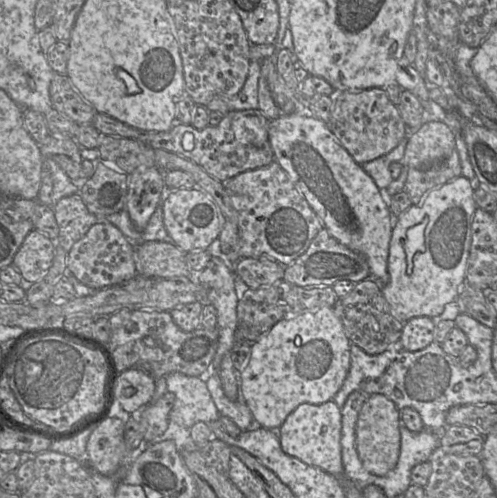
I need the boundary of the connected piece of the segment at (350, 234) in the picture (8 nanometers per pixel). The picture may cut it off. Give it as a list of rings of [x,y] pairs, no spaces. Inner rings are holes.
[[[296,111],[288,115],[282,114],[269,121],[268,137],[274,161],[282,167],[295,187],[303,194],[321,220],[323,228],[338,242],[366,259],[370,269],[369,278],[375,279],[381,287],[387,284],[389,281],[389,245],[396,217],[388,207],[385,190],[380,190],[362,166],[355,162],[348,151],[338,142],[328,124],[306,112]]]

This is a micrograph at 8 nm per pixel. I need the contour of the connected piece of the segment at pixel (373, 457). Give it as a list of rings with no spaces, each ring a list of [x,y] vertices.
[[[370,394],[358,414],[356,422],[356,450],[369,473],[384,476],[397,464],[400,453],[401,413],[396,405],[382,394]]]

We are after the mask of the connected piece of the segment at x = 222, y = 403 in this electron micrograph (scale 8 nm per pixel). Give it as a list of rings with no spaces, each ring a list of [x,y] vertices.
[[[219,374],[209,377],[206,384],[220,414],[232,419],[241,431],[246,431],[254,421],[247,404],[232,401],[225,395]]]

